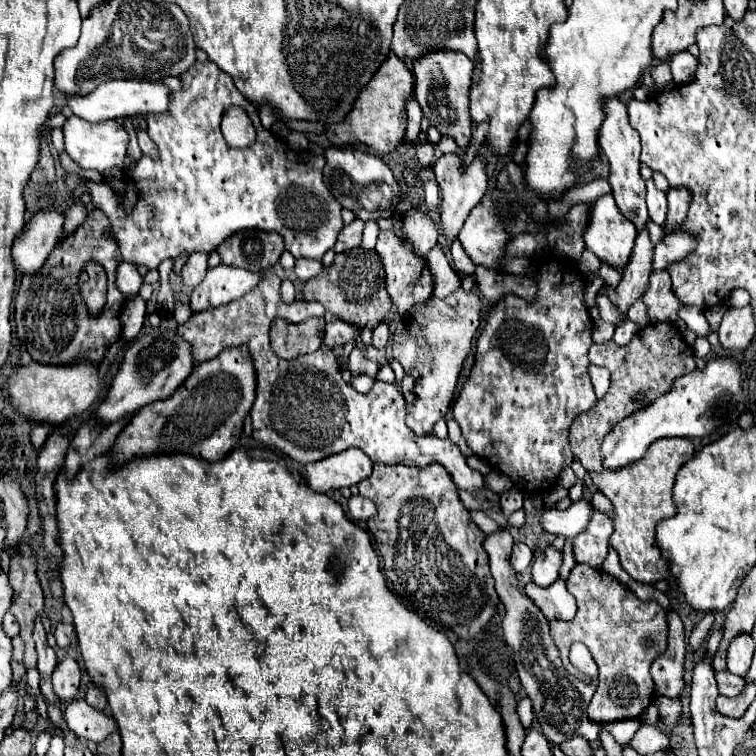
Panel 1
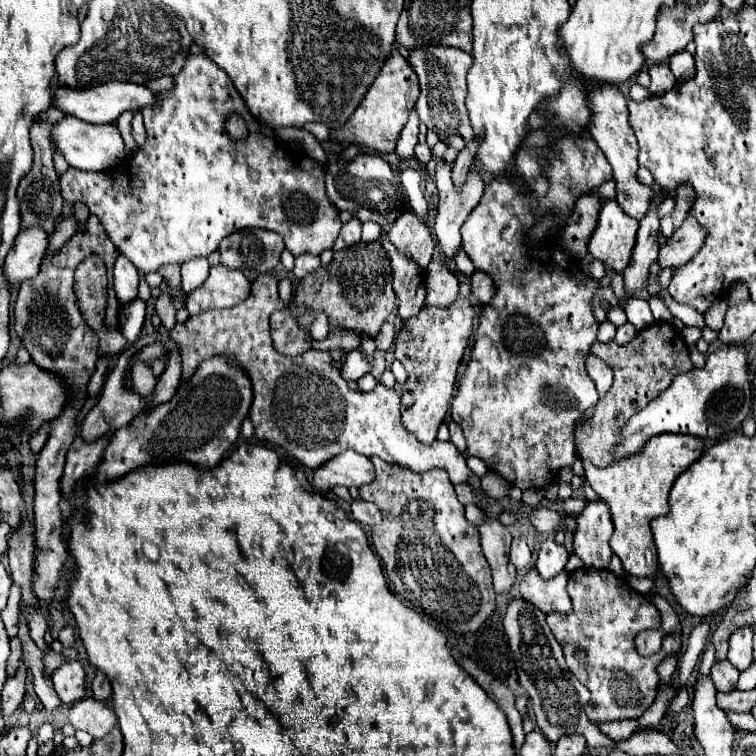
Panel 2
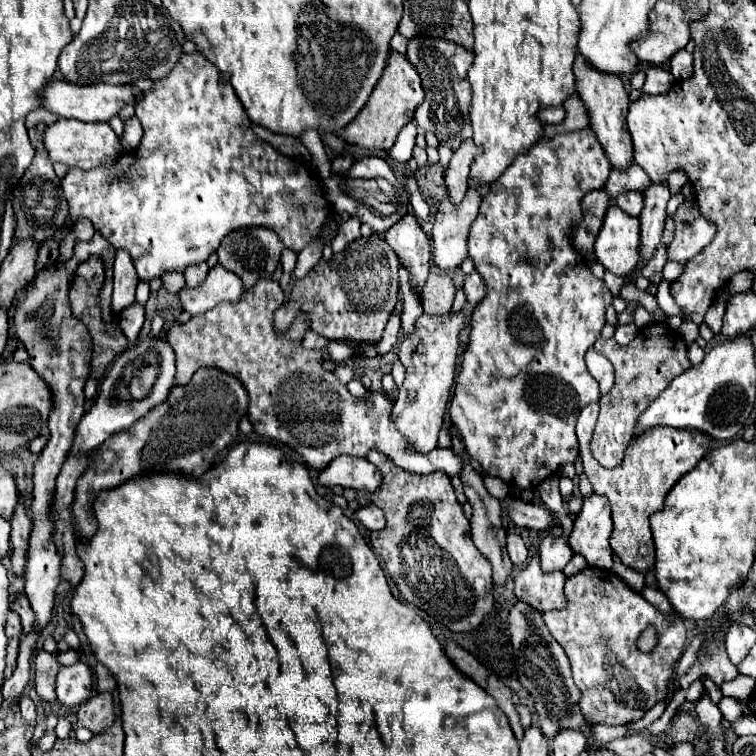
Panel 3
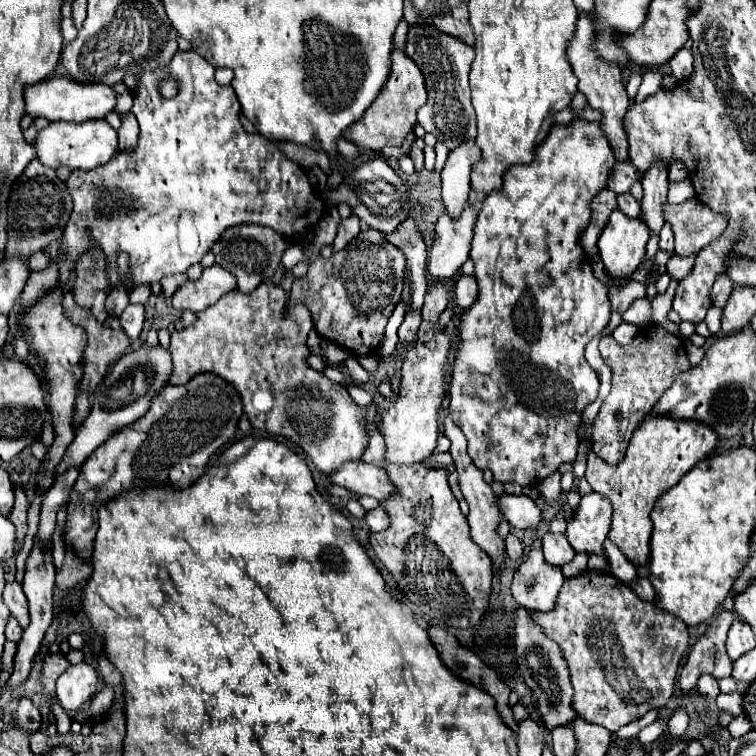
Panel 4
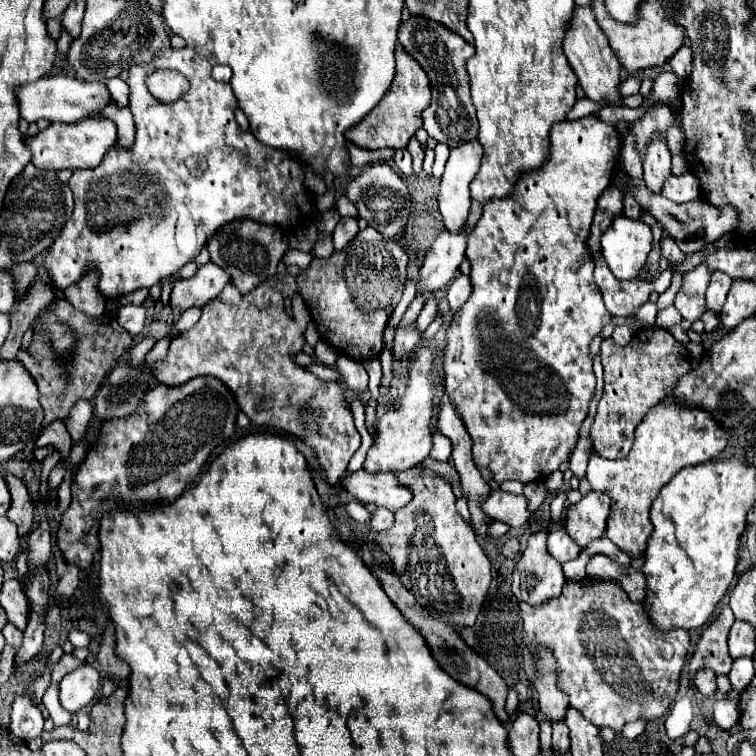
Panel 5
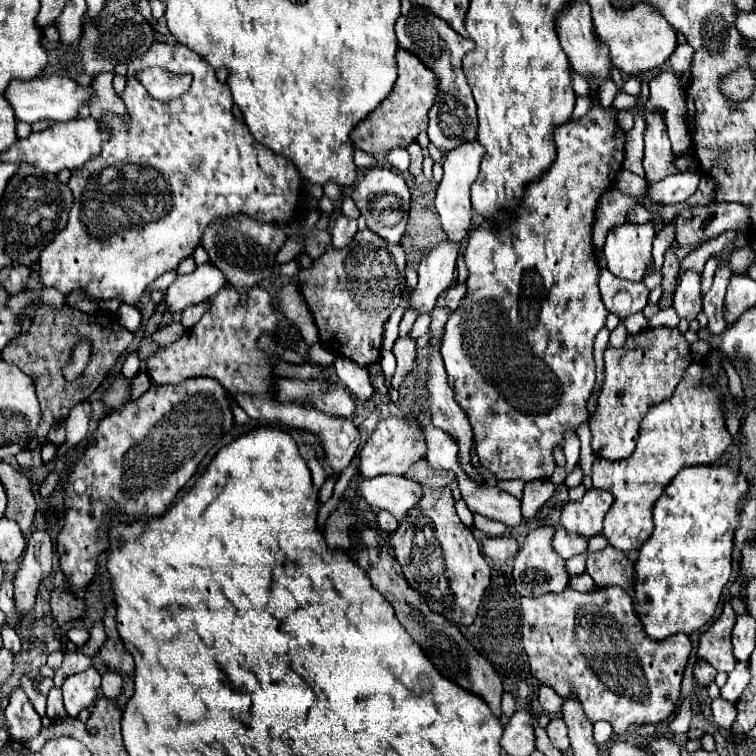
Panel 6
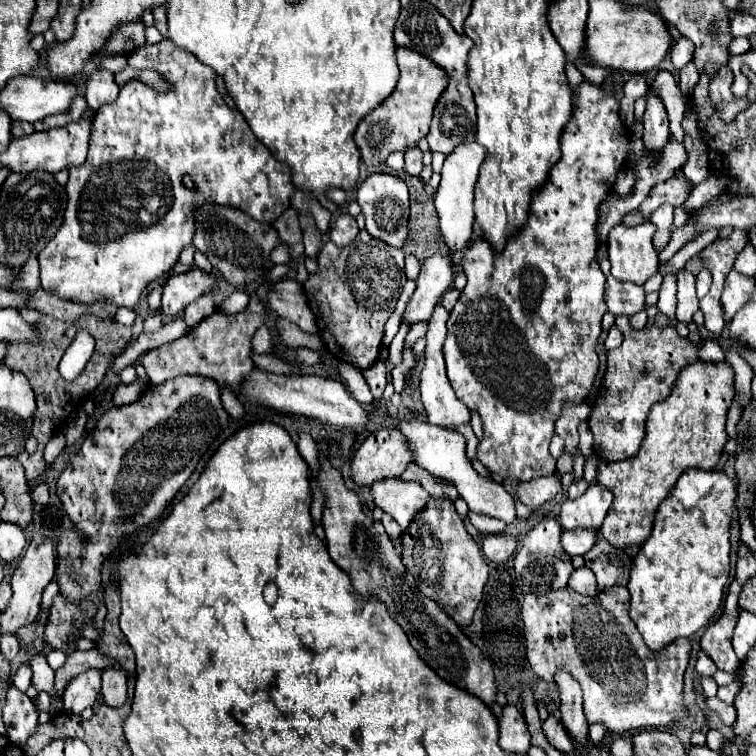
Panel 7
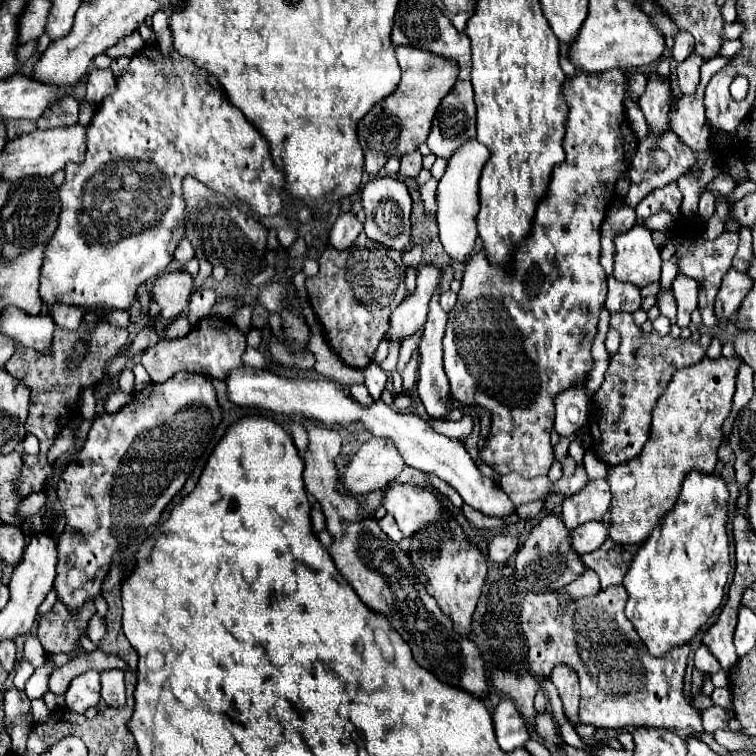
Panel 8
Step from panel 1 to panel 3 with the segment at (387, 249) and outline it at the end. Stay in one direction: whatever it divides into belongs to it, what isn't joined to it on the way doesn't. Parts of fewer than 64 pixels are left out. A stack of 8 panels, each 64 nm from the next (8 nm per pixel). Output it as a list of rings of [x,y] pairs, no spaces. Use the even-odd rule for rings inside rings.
[[[400,268],[400,292],[404,296],[404,310],[402,310],[402,334],[410,334],[414,330],[416,320],[422,316],[420,298],[414,296],[410,284],[408,284],[408,270]]]

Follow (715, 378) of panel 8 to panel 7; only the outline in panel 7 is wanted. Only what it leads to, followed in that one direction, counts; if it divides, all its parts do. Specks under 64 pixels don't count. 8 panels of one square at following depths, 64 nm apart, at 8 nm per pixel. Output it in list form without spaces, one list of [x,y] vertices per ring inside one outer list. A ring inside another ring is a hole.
[[[698,360],[696,364],[690,364],[688,368],[684,368],[678,374],[670,396],[662,402],[656,402],[656,406],[650,410],[650,416],[646,422],[646,438],[640,446],[640,452],[628,460],[622,460],[622,462],[600,460],[598,484],[604,484],[614,494],[614,502],[606,514],[606,520],[600,528],[600,534],[612,546],[626,548],[626,546],[642,544],[644,540],[648,540],[648,536],[652,532],[656,510],[670,496],[670,492],[674,490],[676,480],[682,476],[682,472],[688,468],[712,470],[718,464],[722,448],[728,440],[726,416],[728,416],[728,408],[732,404],[732,398],[734,398],[734,370],[732,370],[732,366],[728,362],[702,362],[702,360]]]

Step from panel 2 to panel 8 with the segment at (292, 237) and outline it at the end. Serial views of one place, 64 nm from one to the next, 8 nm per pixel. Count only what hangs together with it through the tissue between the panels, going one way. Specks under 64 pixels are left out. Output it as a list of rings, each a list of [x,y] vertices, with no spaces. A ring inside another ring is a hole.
[[[148,46],[144,52],[136,54],[130,64],[120,72],[120,76],[116,76],[116,88],[110,96],[106,96],[102,100],[102,104],[98,106],[92,122],[86,128],[86,156],[80,164],[76,162],[68,162],[64,172],[64,184],[58,188],[58,198],[60,198],[60,230],[56,228],[54,236],[50,238],[48,246],[46,246],[46,256],[44,256],[44,264],[42,264],[42,278],[40,278],[40,298],[44,304],[54,306],[54,304],[68,304],[68,306],[80,306],[80,308],[118,308],[118,310],[128,310],[132,306],[132,302],[136,300],[136,290],[140,284],[144,284],[148,278],[158,276],[166,270],[166,266],[172,262],[172,252],[176,248],[176,244],[180,242],[180,238],[184,238],[184,196],[182,196],[182,178],[184,176],[194,176],[200,182],[204,182],[206,186],[210,186],[212,190],[232,198],[232,200],[246,200],[250,204],[250,208],[258,214],[258,216],[274,216],[274,212],[282,210],[282,186],[284,186],[284,174],[272,164],[270,158],[270,150],[268,150],[268,142],[264,138],[264,134],[254,128],[246,116],[232,106],[222,88],[214,88],[208,82],[208,74],[200,72],[200,68],[196,68],[190,60],[180,58],[180,54],[176,50],[172,50],[170,56],[164,56],[160,52],[158,46]]]

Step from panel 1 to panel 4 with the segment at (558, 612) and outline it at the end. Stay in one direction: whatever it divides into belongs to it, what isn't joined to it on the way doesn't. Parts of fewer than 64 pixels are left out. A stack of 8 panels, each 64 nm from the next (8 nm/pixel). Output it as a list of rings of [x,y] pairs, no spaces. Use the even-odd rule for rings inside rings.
[[[536,540],[526,554],[526,560],[520,562],[514,572],[512,596],[520,606],[546,612],[556,602],[562,584],[562,570],[544,560],[542,542]]]

